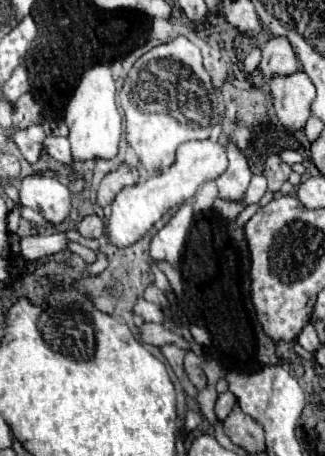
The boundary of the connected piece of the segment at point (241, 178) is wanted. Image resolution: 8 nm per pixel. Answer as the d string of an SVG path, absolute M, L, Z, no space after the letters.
M233 140L227 142L227 160L229 160L227 170L217 178L219 198L243 200L243 194L249 186L252 172L249 170L245 154L237 148L237 142L233 142Z

